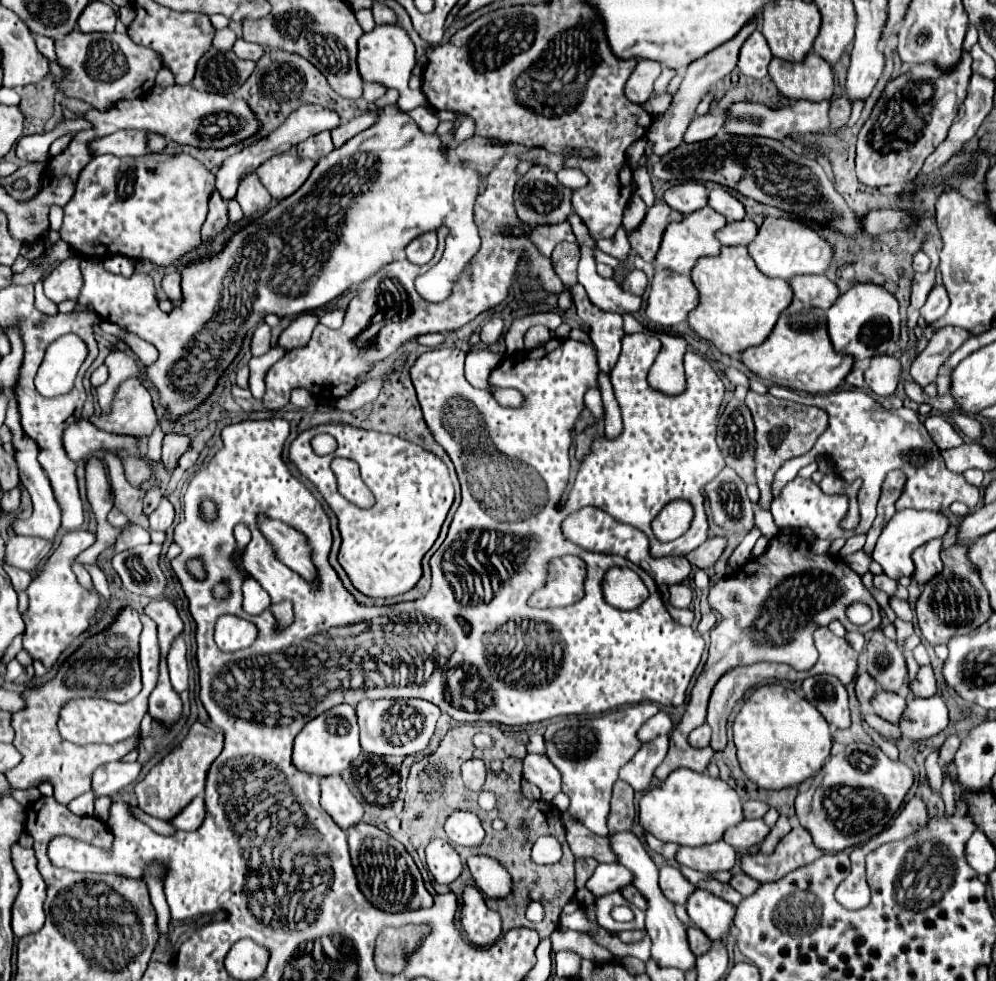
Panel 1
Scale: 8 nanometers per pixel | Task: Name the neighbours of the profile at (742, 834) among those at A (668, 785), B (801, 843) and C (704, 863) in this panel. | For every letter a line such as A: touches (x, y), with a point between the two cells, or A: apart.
A: touches (730, 826)
B: touches (748, 849)
C: touches (730, 846)

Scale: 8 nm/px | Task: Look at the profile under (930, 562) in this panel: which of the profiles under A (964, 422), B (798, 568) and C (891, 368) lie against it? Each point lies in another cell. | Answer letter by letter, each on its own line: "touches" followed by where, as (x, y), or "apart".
A: apart
B: apart
C: apart

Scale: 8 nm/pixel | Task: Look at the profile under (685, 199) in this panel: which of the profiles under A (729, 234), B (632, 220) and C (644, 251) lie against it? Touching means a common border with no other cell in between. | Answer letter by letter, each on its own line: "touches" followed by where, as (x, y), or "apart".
A: apart
B: apart
C: touches (667, 204)

